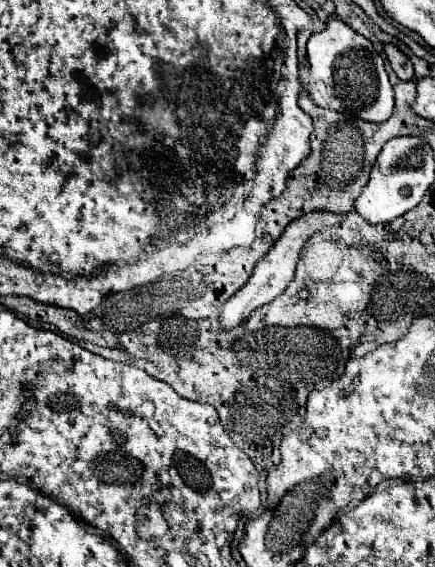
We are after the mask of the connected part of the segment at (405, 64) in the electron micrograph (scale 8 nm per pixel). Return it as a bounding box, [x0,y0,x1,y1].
[385,44,415,82]

